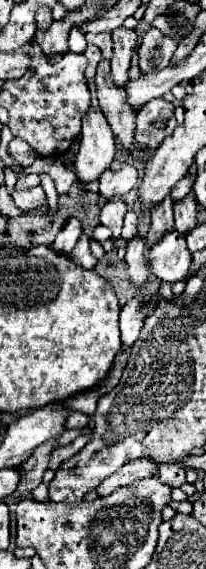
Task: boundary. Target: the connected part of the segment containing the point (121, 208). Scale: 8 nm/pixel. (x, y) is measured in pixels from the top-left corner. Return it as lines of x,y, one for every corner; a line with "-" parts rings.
109,199
101,209
101,225
109,227
113,231
113,237
119,237
125,213
127,213
127,205
121,199

